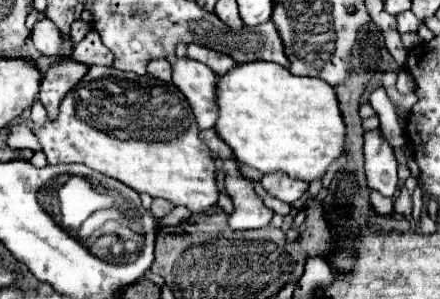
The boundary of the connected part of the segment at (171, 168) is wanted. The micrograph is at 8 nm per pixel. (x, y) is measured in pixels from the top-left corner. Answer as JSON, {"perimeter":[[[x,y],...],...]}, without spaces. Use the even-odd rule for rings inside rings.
{"perimeter":[[[91,67],[87,75],[65,95],[55,121],[33,125],[33,133],[47,155],[49,165],[83,163],[107,177],[113,177],[137,193],[161,197],[173,205],[185,205],[191,213],[201,213],[217,203],[219,189],[215,185],[215,165],[207,145],[199,139],[197,121],[185,95],[173,85],[157,81],[149,75],[121,73],[115,67]]]}

